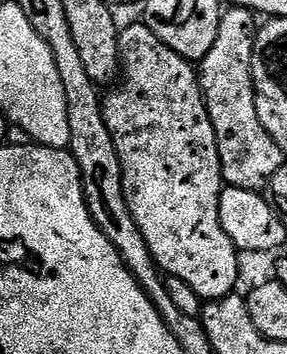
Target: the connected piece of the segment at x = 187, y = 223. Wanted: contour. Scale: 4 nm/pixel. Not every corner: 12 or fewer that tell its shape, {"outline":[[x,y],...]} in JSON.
{"outline":[[121,28],[102,112],[159,271],[235,294],[195,64]]}

